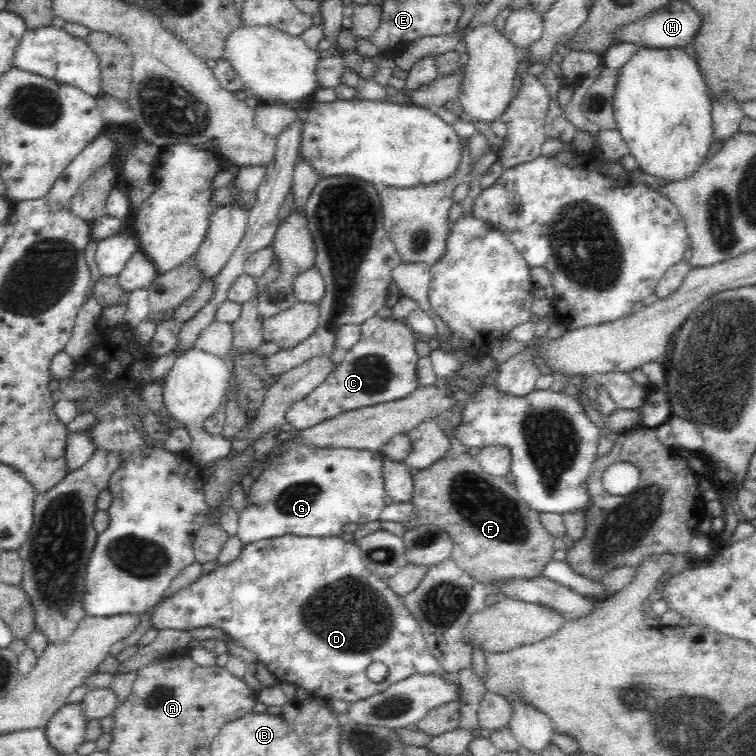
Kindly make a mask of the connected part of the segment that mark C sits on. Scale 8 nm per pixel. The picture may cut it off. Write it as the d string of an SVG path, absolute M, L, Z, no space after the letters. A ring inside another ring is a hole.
M368 318L361 324L360 340L347 350L344 359L318 386L290 406L288 424L301 431L347 411L392 402L412 394L418 387L416 361L419 358L414 348L416 339L411 332L408 324L403 325L400 319Z

